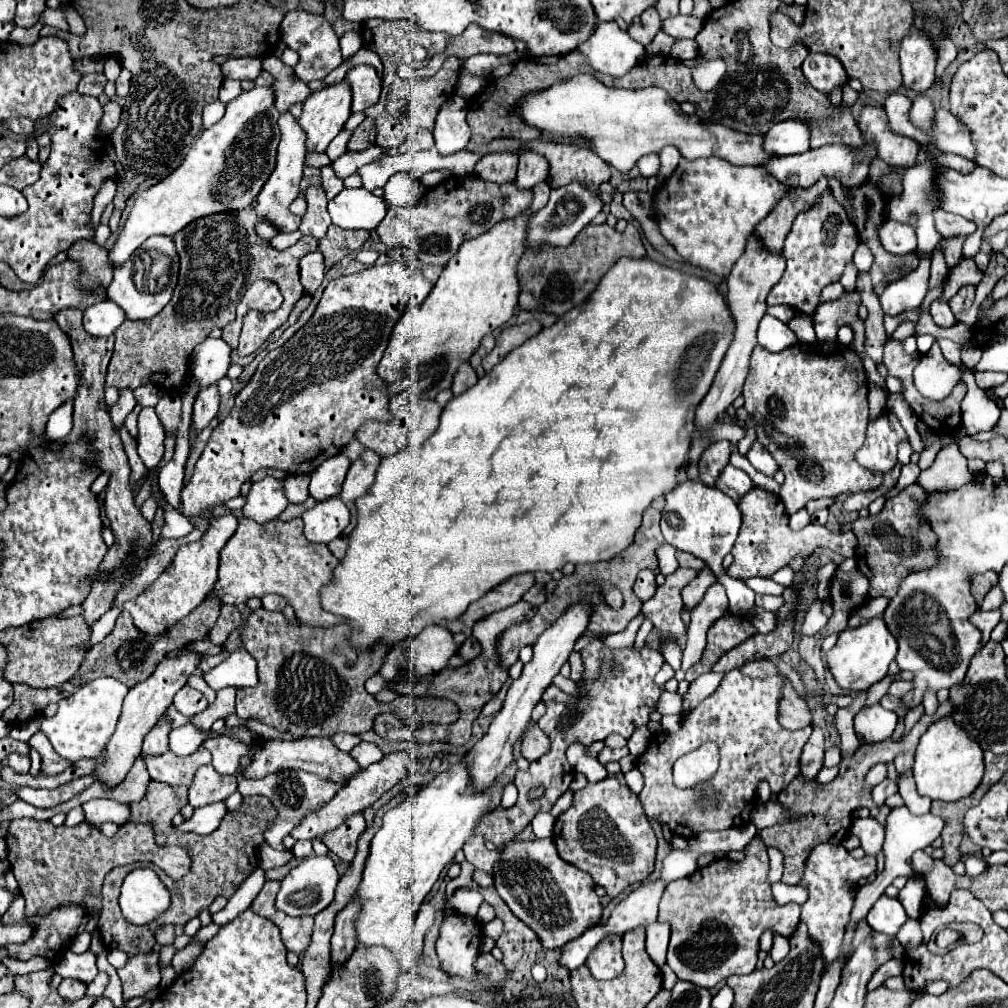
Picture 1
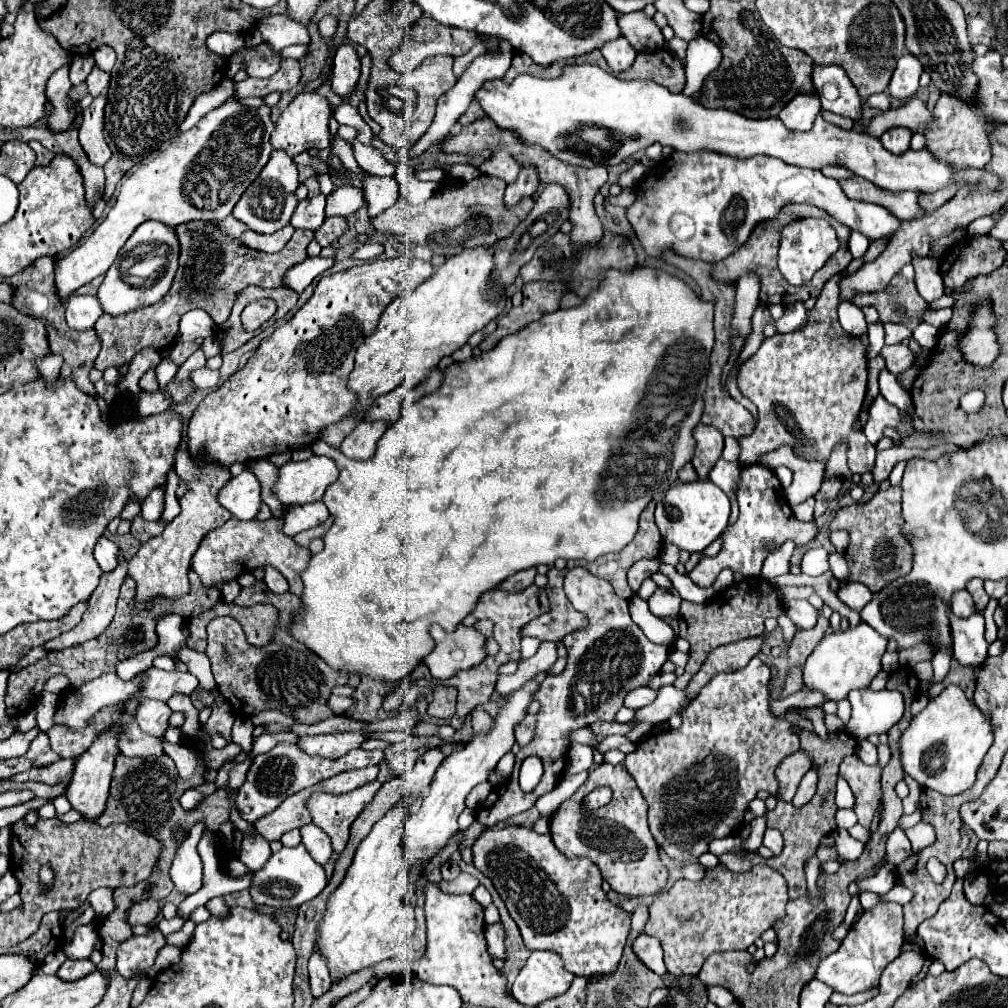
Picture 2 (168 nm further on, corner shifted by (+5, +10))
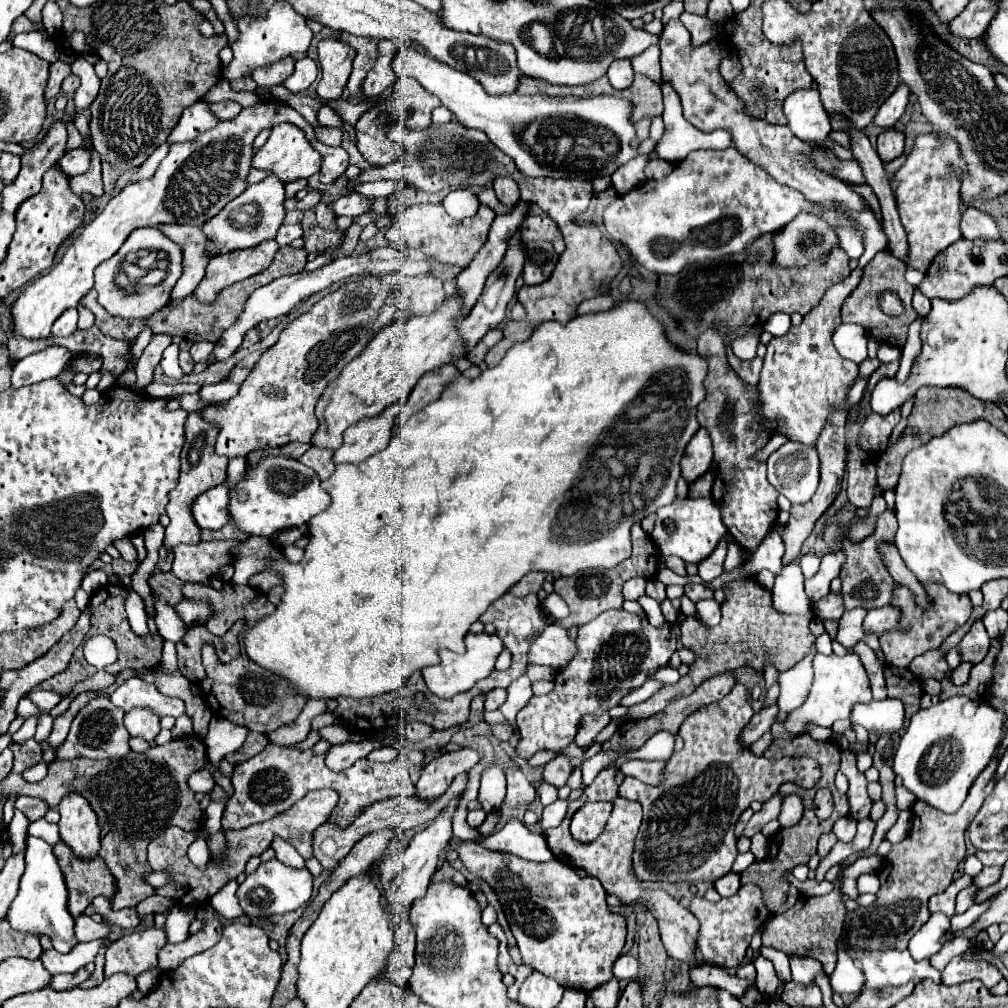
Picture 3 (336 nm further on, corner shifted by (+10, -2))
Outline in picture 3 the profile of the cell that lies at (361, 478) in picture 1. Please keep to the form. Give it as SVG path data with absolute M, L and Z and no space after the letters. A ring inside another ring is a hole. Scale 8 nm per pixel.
M395 404L385 408L381 416L373 416L367 420L359 420L343 434L343 446L335 450L335 464L351 462L357 464L367 456L383 450L391 438L391 430L395 424Z

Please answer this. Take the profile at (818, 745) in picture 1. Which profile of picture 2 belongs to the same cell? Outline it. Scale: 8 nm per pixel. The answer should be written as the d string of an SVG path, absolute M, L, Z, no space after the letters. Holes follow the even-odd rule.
M802 748L798 752L794 752L792 756L784 758L782 764L776 770L776 778L780 782L780 790L778 796L782 800L792 800L798 784L802 780L802 776L812 768L812 760L808 760L808 752L804 752Z

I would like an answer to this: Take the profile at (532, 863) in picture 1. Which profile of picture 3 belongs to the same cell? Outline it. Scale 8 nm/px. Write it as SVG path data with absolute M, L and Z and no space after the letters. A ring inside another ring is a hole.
M461 842L455 850L469 872L483 878L495 888L525 964L557 980L563 988L575 988L583 992L593 990L611 978L611 966L621 956L627 928L621 914L609 912L605 902L607 894L597 878L579 878L569 866L561 864L559 860L531 862L513 854L491 852L477 842Z

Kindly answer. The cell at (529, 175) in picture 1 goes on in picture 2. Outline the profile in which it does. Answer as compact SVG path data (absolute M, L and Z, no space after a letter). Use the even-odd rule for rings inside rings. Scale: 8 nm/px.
M522 166L516 182L508 184L506 194L504 194L504 200L506 200L508 206L514 206L514 204L518 204L522 198L532 196L532 194L538 190L538 186L540 186L540 180L538 180L536 168L534 168L534 166Z

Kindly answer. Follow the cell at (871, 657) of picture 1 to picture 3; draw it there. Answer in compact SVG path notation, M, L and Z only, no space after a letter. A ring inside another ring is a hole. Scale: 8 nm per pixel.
M849 652L843 658L831 654L831 656L823 656L823 654L815 654L813 660L813 670L815 670L815 680L809 692L807 702L793 710L787 720L785 720L785 730L791 736L801 736L807 732L807 726L823 726L823 728L831 728L835 720L843 720L851 716L851 708L859 702L871 702L871 688L869 688L869 678L867 672L859 660L857 654Z

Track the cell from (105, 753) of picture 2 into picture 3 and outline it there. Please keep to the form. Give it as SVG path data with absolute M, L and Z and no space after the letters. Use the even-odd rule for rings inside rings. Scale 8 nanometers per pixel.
M69 794L59 804L59 836L79 860L93 860L99 854L99 824L89 802L79 794Z

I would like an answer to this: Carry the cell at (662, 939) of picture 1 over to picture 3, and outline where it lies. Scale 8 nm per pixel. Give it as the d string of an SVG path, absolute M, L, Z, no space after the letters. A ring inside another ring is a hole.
M629 954L619 956L613 964L613 976L619 980L633 980L637 972L639 972L639 960Z

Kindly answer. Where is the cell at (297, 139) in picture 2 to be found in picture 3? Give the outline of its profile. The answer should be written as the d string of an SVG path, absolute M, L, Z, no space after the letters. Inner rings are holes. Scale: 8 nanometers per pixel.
M277 124L277 126L271 128L271 134L269 134L267 142L253 156L251 166L273 174L283 184L287 184L287 182L293 182L293 180L299 180L299 178L309 178L309 176L317 174L319 168L321 168L321 156L319 156L317 150L313 150L313 146L305 140L303 132L297 126L293 126L293 124Z

